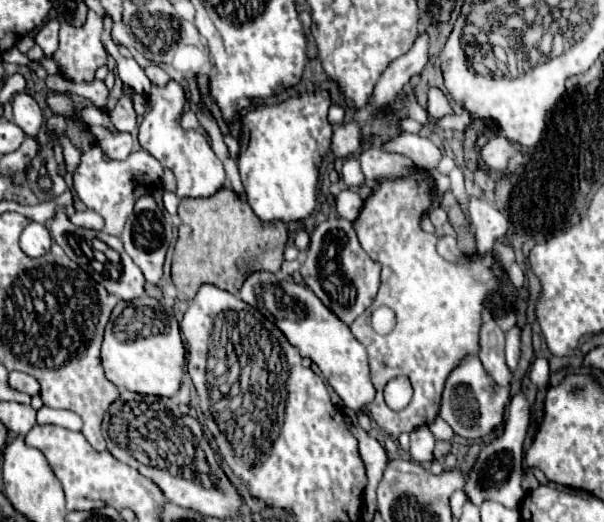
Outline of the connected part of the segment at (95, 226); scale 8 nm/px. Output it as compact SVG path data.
M91 209L87 211L77 211L71 221L79 227L85 227L85 229L93 229L93 231L101 231L103 229L103 217Z

